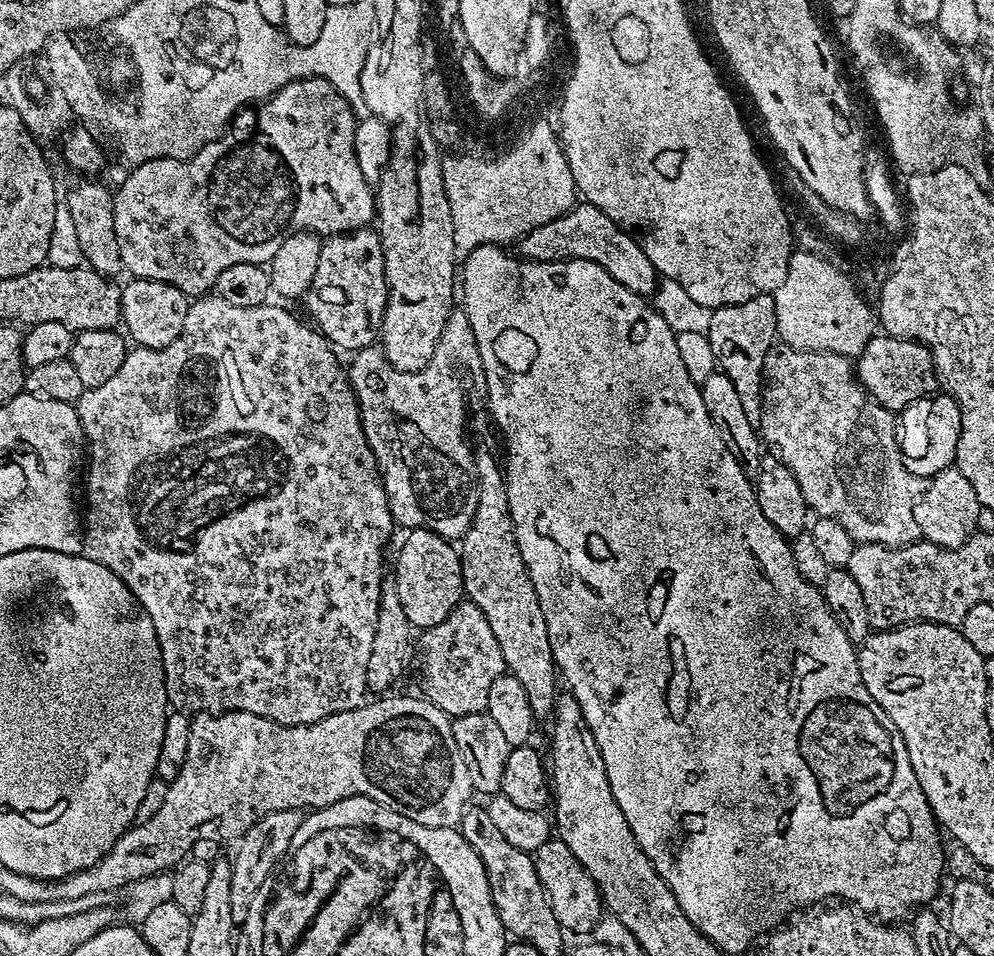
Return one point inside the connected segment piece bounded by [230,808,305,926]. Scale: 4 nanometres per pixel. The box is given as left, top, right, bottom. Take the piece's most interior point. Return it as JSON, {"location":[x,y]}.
{"location":[262,846]}

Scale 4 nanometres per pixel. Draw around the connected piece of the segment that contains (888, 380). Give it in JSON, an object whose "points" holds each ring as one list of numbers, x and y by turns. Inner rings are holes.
{"points":[[873,335,872,339,864,345,859,356,855,357,854,371,856,379,867,390,868,395,882,406,889,408,893,414,899,413,906,406,910,406,910,402,914,402,918,398,935,393,938,388,936,367,932,361,932,349,918,340,903,340,901,336]]}

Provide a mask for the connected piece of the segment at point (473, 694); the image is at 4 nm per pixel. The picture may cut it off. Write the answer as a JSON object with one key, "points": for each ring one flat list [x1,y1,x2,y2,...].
{"points":[[471,602,456,604,451,614,438,622,438,626,430,626,419,633,414,660,417,665,420,663,419,691,423,699,453,718,485,711,494,678,506,672,498,638,494,636,486,614]]}

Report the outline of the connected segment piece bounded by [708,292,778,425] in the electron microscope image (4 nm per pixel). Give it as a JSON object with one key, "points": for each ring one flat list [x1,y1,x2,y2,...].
{"points":[[771,292,758,294,754,298,746,298,746,302,714,308,711,311,708,337,719,371,724,372,730,382,734,382,746,418,750,418,752,424,759,425,764,405,764,359,778,340,775,295]]}

